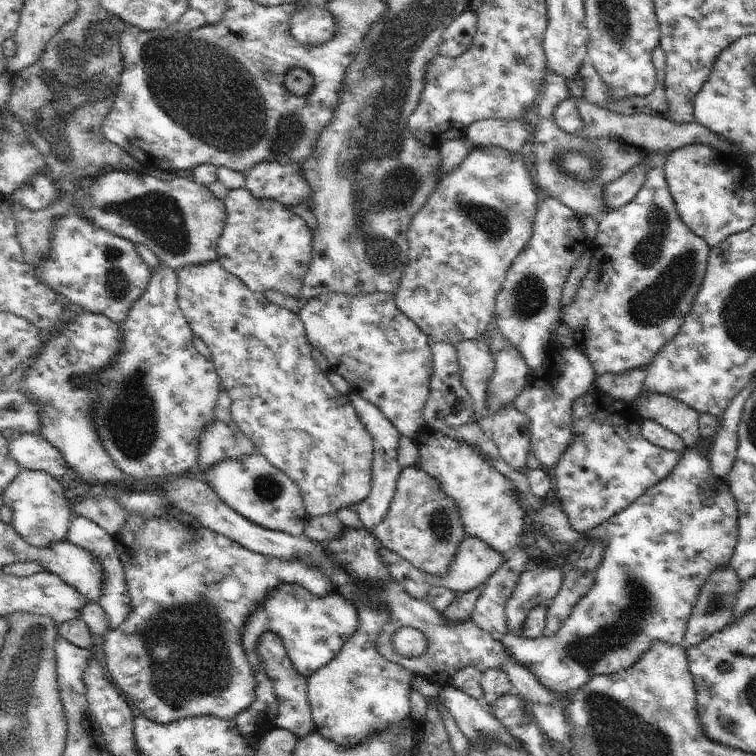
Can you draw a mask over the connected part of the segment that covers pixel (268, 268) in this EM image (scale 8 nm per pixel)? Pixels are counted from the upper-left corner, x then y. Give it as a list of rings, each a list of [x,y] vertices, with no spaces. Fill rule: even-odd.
[[[230,188],[223,200],[227,219],[217,242],[217,259],[251,291],[276,289],[296,296],[308,272],[313,236],[306,222],[280,202],[255,199],[246,189]]]

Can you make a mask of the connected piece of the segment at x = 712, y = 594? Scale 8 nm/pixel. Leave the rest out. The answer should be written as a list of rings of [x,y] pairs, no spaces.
[[[722,565],[713,570],[705,580],[705,585],[701,586],[701,591],[698,591],[696,604],[687,622],[686,634],[681,644],[685,650],[699,645],[733,621],[733,608],[741,583],[736,571],[730,565]]]

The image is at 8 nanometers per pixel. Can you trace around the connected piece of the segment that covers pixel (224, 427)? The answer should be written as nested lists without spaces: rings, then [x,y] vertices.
[[[222,391],[215,407],[215,422],[201,434],[196,471],[206,472],[218,461],[237,459],[255,452],[255,444],[237,427],[231,415],[232,399]]]

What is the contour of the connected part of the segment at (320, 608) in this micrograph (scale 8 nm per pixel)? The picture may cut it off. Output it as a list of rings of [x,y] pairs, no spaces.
[[[284,581],[258,604],[261,605],[245,618],[242,634],[245,654],[253,657],[259,636],[274,633],[279,636],[283,648],[287,650],[287,656],[295,671],[306,678],[327,665],[361,626],[357,606],[336,590],[319,597],[303,586]]]

